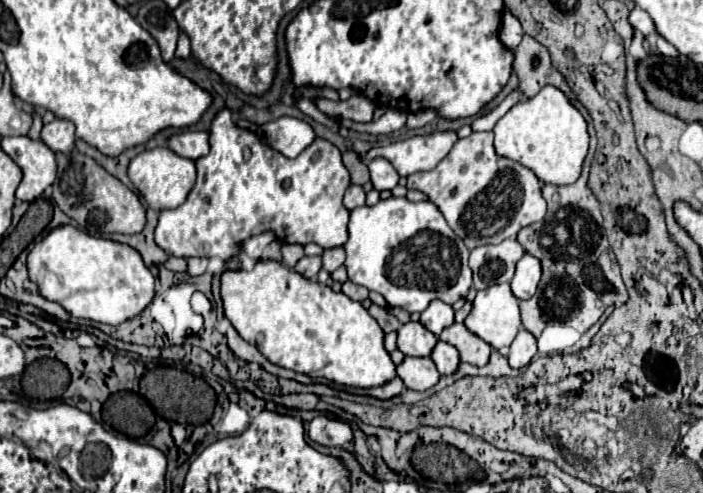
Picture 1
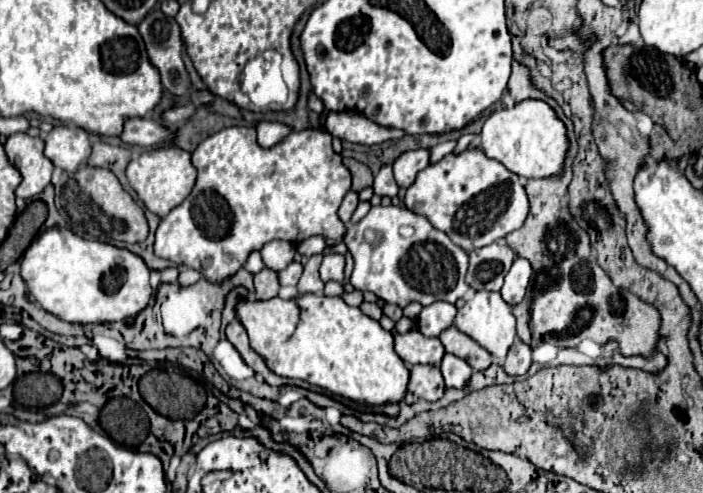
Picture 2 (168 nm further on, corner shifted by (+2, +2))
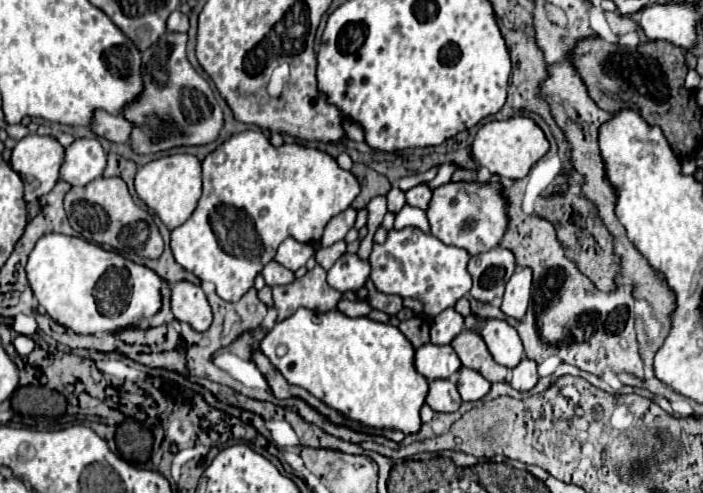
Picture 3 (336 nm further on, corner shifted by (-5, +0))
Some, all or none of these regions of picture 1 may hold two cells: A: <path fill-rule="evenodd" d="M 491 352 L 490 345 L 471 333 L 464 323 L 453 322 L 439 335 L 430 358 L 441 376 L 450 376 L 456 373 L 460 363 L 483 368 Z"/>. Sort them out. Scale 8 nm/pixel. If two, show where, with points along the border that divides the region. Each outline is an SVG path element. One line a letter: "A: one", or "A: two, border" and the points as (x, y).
A: two, border (438, 340), (450, 344), (458, 353), (462, 362)

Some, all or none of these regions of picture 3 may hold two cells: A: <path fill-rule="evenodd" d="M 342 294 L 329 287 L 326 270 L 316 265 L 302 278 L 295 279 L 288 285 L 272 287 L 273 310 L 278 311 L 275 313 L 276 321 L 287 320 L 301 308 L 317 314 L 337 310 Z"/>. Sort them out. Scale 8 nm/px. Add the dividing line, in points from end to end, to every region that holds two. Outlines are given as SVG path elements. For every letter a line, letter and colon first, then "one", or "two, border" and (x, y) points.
A: one

